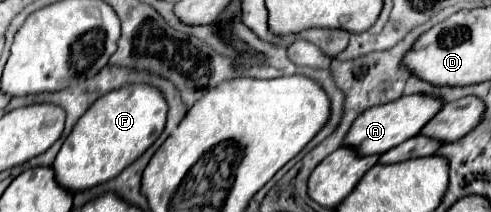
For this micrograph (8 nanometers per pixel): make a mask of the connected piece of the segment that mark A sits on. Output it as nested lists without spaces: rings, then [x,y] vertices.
[[[429,94],[401,96],[393,102],[373,106],[373,108],[365,110],[353,122],[353,128],[349,130],[349,134],[345,138],[345,146],[351,146],[351,148],[355,148],[357,152],[363,152],[363,154],[387,152],[387,150],[403,144],[405,140],[417,136],[423,130],[423,126],[427,126],[437,116],[437,112],[441,112],[441,108],[443,108],[443,100],[429,96]]]

